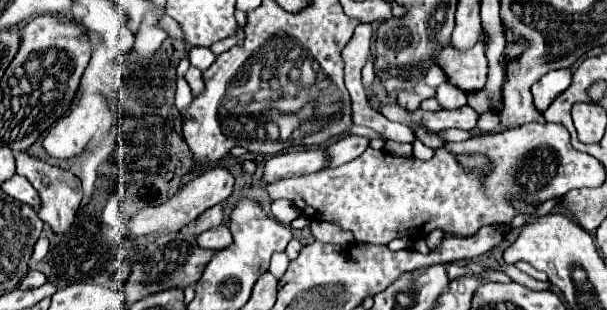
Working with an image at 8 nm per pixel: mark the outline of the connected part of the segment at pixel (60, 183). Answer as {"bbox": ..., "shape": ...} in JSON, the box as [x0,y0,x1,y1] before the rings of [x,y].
{"bbox":[16,152,82,234],"shape":[[[26,152],[16,156],[16,172],[26,176],[30,180],[30,184],[40,194],[40,208],[36,210],[38,218],[44,220],[52,228],[54,234],[64,234],[72,226],[76,210],[78,210],[78,206],[82,202],[82,184],[80,184],[80,180],[72,172],[50,166],[50,164],[38,160],[38,158],[28,156]]]}

